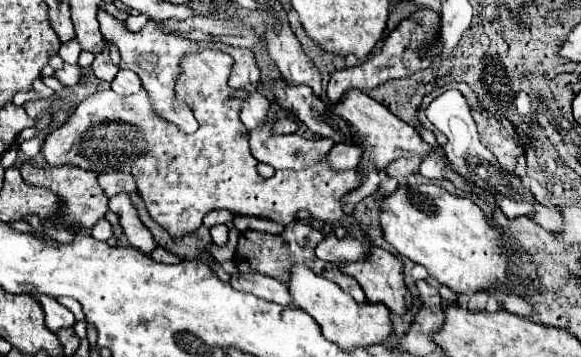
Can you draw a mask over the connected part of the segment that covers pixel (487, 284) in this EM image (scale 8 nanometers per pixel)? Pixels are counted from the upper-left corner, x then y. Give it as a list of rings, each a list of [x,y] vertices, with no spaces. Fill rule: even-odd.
[[[416,184],[416,186],[398,186],[392,194],[380,200],[380,228],[384,238],[406,258],[416,264],[422,264],[440,284],[448,286],[456,294],[470,294],[476,290],[492,290],[496,284],[508,280],[508,252],[510,246],[504,246],[502,236],[492,228],[484,212],[470,200],[460,198],[436,184]]]

